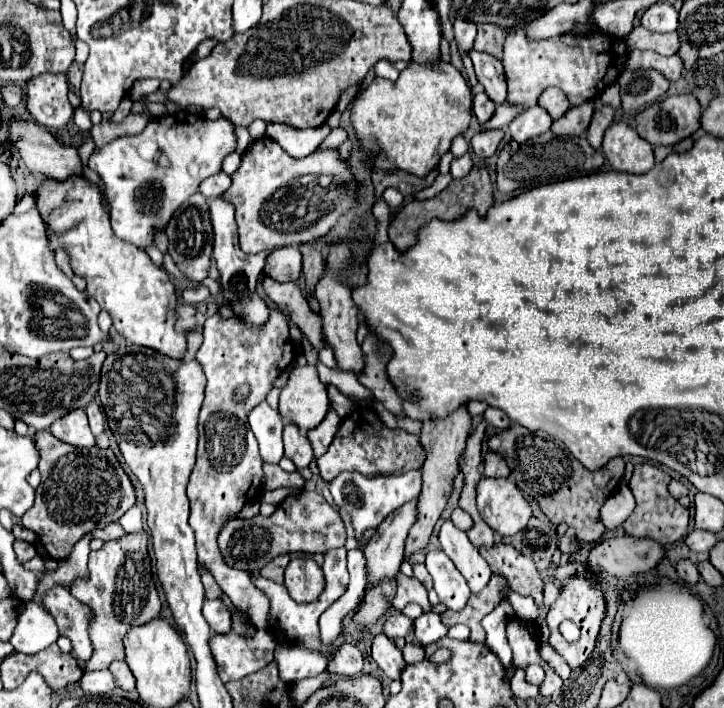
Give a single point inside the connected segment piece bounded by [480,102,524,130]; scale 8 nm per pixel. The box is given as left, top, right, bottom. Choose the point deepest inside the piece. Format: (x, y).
(505, 113)

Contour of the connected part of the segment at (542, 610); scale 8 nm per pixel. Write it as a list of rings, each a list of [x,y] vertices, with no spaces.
[[[510,588],[504,590],[504,598],[508,598],[514,606],[514,612],[518,618],[522,620],[532,620],[534,624],[542,624],[546,620],[546,612],[550,610],[548,604],[536,604],[536,600],[532,596],[520,596],[516,592],[512,592]]]

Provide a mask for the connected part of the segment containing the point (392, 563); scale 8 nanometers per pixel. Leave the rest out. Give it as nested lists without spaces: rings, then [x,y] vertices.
[[[416,500],[400,506],[384,524],[378,526],[378,532],[364,546],[366,558],[366,582],[376,586],[384,578],[394,578],[400,572],[404,558],[404,540],[408,530],[416,522]]]

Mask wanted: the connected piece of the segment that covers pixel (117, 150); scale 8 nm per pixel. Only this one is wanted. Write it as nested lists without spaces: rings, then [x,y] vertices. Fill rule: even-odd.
[[[186,110],[168,114],[162,118],[154,118],[152,122],[148,122],[148,126],[140,134],[118,136],[112,142],[108,142],[106,146],[96,148],[88,160],[88,168],[98,172],[106,186],[104,196],[106,196],[106,202],[110,208],[110,222],[112,222],[114,234],[138,248],[154,246],[156,232],[164,230],[168,226],[168,220],[172,218],[172,214],[194,192],[198,192],[198,186],[204,178],[222,170],[222,160],[226,158],[226,154],[234,152],[234,148],[236,148],[236,136],[234,136],[234,126],[230,124],[230,120],[226,120],[226,118],[208,120],[204,116],[198,116],[198,114],[192,114]],[[140,192],[142,192],[142,200],[146,206],[150,206],[156,200],[156,204],[152,204],[152,208],[148,208],[148,212],[144,212],[144,208],[140,208],[140,204],[136,204],[136,200],[140,200]]]

